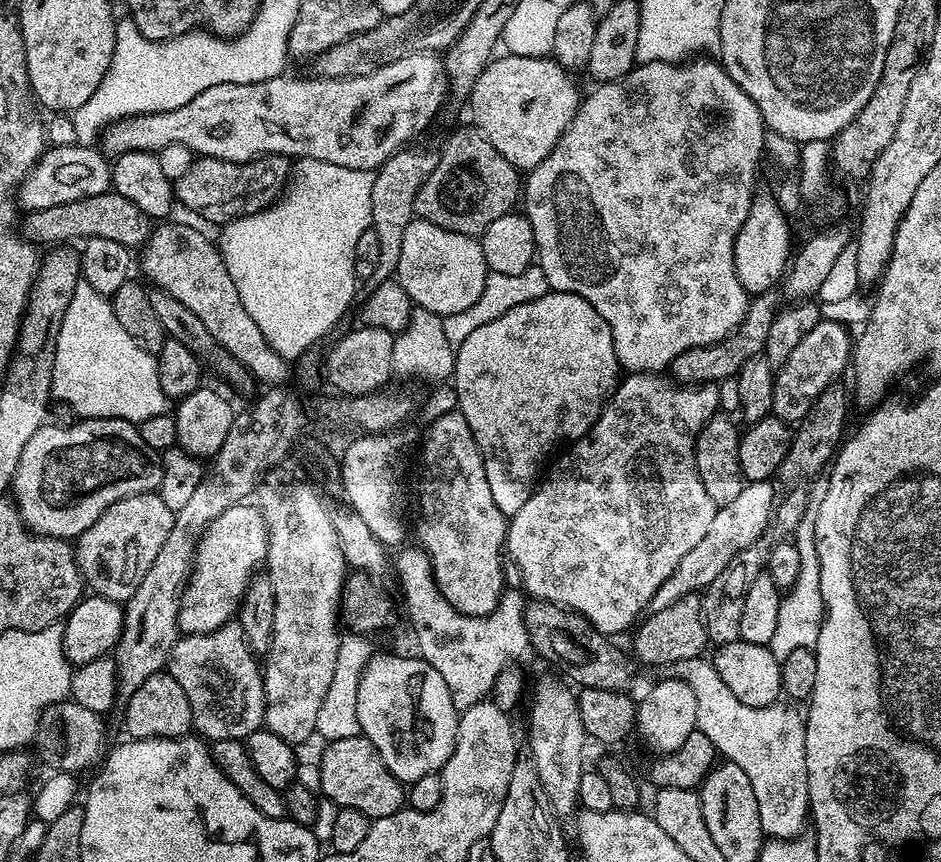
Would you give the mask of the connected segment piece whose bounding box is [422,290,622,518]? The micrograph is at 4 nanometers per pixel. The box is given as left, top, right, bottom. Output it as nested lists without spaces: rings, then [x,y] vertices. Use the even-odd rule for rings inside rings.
[[[549,290],[542,298],[522,302],[522,306],[506,310],[502,318],[478,326],[478,330],[474,330],[474,334],[470,334],[470,338],[456,349],[456,392],[448,382],[433,387],[436,389],[429,394],[425,404],[423,401],[422,412],[424,408],[427,419],[433,421],[458,408],[466,422],[470,422],[474,442],[478,442],[486,466],[490,495],[494,497],[498,510],[511,518],[526,506],[542,469],[549,463],[548,455],[559,444],[581,440],[590,431],[603,412],[608,397],[616,391],[621,376],[622,369],[614,354],[614,338],[610,326],[606,326],[606,318],[602,318],[602,314],[598,314],[598,310],[578,294]]]

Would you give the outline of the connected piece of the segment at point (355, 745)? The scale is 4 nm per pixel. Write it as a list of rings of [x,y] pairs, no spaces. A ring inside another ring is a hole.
[[[361,734],[352,738],[330,740],[323,746],[324,753],[318,757],[321,772],[320,792],[327,799],[333,800],[337,809],[362,810],[362,814],[366,814],[373,821],[392,816],[405,807],[405,785],[398,778],[394,778],[390,770],[386,770],[374,742]]]

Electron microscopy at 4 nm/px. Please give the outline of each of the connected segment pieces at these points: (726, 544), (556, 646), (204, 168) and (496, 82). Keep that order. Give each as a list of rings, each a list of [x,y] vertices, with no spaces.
[[[753,480],[745,483],[742,494],[738,494],[738,498],[734,498],[734,502],[726,502],[717,507],[714,518],[710,521],[710,527],[706,529],[706,535],[687,552],[686,558],[682,558],[682,562],[678,562],[678,566],[674,566],[674,574],[670,574],[670,578],[666,578],[666,582],[662,582],[662,586],[658,586],[650,605],[652,612],[666,610],[666,606],[674,606],[674,602],[678,602],[686,596],[700,594],[708,590],[703,590],[703,588],[710,587],[727,570],[728,563],[743,548],[750,547],[767,530],[768,524],[770,528],[774,520],[774,496],[772,500],[772,488],[770,485],[771,483],[768,480]]]
[[[533,599],[525,603],[524,620],[531,651],[540,652],[542,659],[557,664],[573,685],[615,692],[623,692],[629,687],[627,684],[632,680],[633,664],[629,653],[624,653],[618,645],[612,644],[616,642],[597,630],[584,616],[548,600]]]
[[[205,156],[193,159],[190,170],[174,181],[174,196],[190,211],[223,226],[229,220],[272,207],[284,195],[289,183],[290,160],[287,156],[257,156],[250,164],[235,164]]]
[[[540,54],[503,55],[493,58],[474,82],[471,123],[506,162],[518,170],[531,170],[552,153],[570,126],[580,109],[582,92],[572,81],[573,73],[554,59]]]

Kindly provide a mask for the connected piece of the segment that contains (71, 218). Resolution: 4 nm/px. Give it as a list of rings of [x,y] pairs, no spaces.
[[[114,190],[95,194],[74,202],[66,202],[58,206],[50,206],[46,210],[28,212],[22,224],[28,227],[27,239],[37,246],[64,246],[69,242],[89,240],[90,238],[114,238],[114,242],[122,242],[129,250],[139,249],[151,236],[153,221],[130,202],[130,198],[122,198]]]

